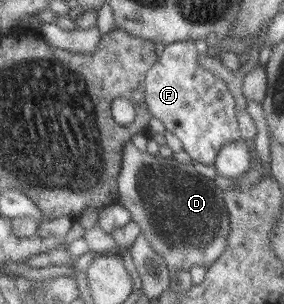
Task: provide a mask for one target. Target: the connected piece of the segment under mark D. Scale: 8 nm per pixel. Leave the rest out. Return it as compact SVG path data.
M127 142L117 178L116 202L128 210L131 220L140 226L143 238L164 260L169 276L194 266L208 268L226 251L231 220L223 190L212 179L200 175L191 163L140 152Z

